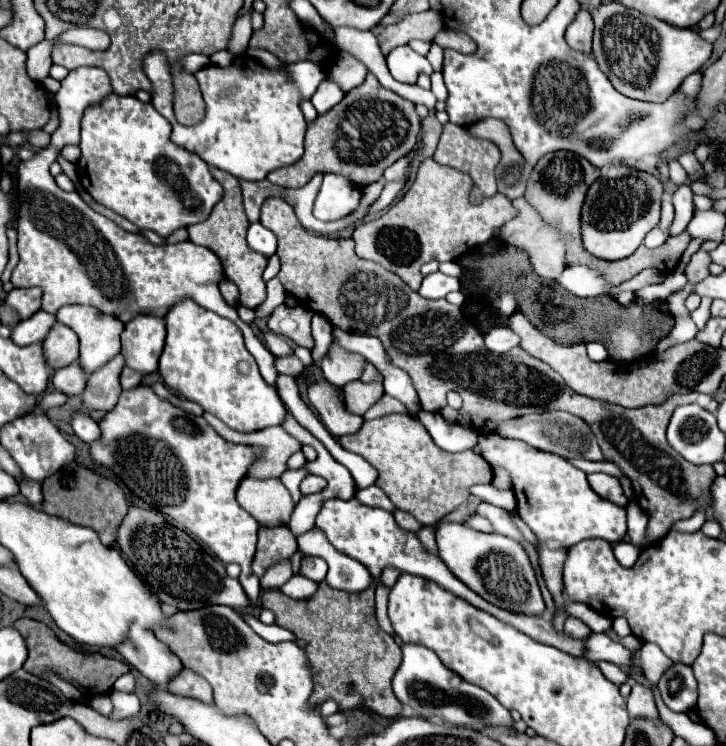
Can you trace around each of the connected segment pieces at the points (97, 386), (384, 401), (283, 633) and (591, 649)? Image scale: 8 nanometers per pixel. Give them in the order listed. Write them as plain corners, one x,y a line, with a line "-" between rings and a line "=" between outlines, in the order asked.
119,354
111,362
89,374
87,388
83,394
83,402
87,410
107,410
107,412
113,410
123,390
119,382
123,366
125,366
125,358
123,354
=
383,394
367,412
365,412
365,420
373,420
373,418
381,418
381,416
385,416
385,414
391,414
391,412
401,412
401,414
407,414
407,408
399,402
399,400
395,400
393,396
389,396
389,394
=
243,614
243,620
245,620
261,638
265,638
265,640
269,640
269,642
295,640
295,636
293,636
291,630
285,630
285,628
281,628
281,626
277,626
277,624
267,626
267,624
263,624
259,618
255,618
253,614
=
593,632
585,638
585,656
591,662
605,660
605,662
619,664
625,672
629,672
629,668
635,664
631,652
625,646
611,640
607,634
597,634
597,632

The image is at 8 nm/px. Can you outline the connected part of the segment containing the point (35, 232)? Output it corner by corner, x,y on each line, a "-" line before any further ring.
77,68
61,82
61,90
55,94
59,108
59,128
51,134
51,144
39,150
31,160
19,162
17,168
17,200
19,200
19,264
13,270
11,282
15,288
43,288
43,310
57,312
67,304
89,304
105,314
113,314
123,322
129,322
139,314
153,314
163,318
177,302
189,298
199,306
217,312
223,318
233,320
243,336
245,346
259,364
261,376
267,384
275,384
275,356
255,336
251,324
245,324
235,306
229,306
221,292
219,282
225,278
221,260
213,250
197,246
193,242
177,242
153,246
141,234
131,234
119,228
109,218
91,210
77,192
65,192
55,184
49,174
49,166
57,160
57,152
65,144
79,144
79,122
89,104
105,98
113,90
109,88
109,76
101,68

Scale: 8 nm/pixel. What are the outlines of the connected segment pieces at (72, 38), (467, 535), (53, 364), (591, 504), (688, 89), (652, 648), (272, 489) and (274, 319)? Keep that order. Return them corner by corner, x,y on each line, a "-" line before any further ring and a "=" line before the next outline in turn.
73,28
73,30
67,30
59,40
69,44
79,44
89,50
103,50
109,46
109,36
95,28
=
439,520
435,524
435,540
441,560
473,592
509,612
543,614
545,602
535,578
535,570
525,548
519,542
509,540
501,534
483,534
465,524
445,520
=
55,324
43,342
45,358
49,360
49,368
57,370
73,364
79,358
79,338
65,324
=
479,434
479,446
481,446
481,454
485,456
485,460
489,460
489,464
495,466
503,466
505,470
509,470
511,478
513,478
513,492
517,496
517,512
519,516
529,524
529,528
537,534
541,546
539,546
539,562
541,562
541,570
545,576
545,582
555,598
557,608
563,606
563,562
565,562
565,552
569,546
587,540
587,538
605,538
611,540
611,544
621,542
627,534
627,508
625,506
617,506
611,500
601,498
597,492
593,492
593,488
587,482
585,472
577,470
575,466
571,466
567,460
549,454
549,452
541,452
531,448
525,442
519,440
507,440
501,438
499,434
=
693,72
691,76
687,76
687,78
683,80
683,84
679,86
679,90
683,90
683,94
687,94
689,98
697,96
697,92
701,90
701,78
703,78
701,72
=
645,642
643,648
639,650
639,666
643,668
645,676
651,680
651,684
657,684
661,674
671,666
671,660
661,652
657,644
=
243,478
237,488
237,502
263,526
287,526
293,500
279,478
=
301,304
295,308
279,306
273,310
273,314
267,320
269,330
293,340
297,346
305,346
311,350
313,348
313,336
311,336
313,314
315,314
313,310
309,310

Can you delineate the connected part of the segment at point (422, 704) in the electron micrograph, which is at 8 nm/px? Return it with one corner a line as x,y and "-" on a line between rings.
403,644
403,662
393,678
393,690
399,700
423,718
441,716
453,726
471,726
481,730
483,726
513,726
509,710
481,686
465,682
455,672
443,666
437,654
421,644

